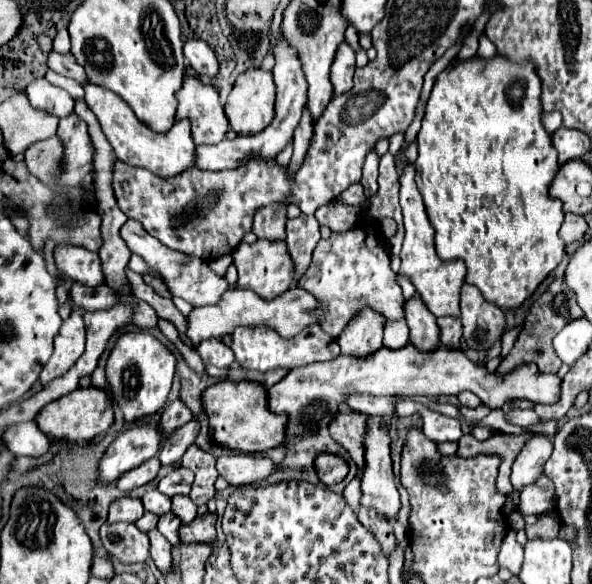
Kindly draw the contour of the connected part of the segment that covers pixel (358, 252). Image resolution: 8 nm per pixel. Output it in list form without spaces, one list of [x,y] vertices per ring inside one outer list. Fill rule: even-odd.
[[[359,224],[347,232],[333,232],[327,240],[319,240],[311,266],[297,286],[315,296],[315,318],[319,320],[319,326],[335,338],[343,332],[343,326],[363,308],[379,312],[379,316],[387,318],[387,322],[405,318],[401,286],[397,284],[395,272],[389,266],[389,254],[385,242],[379,238],[377,226],[373,230],[369,224]]]

